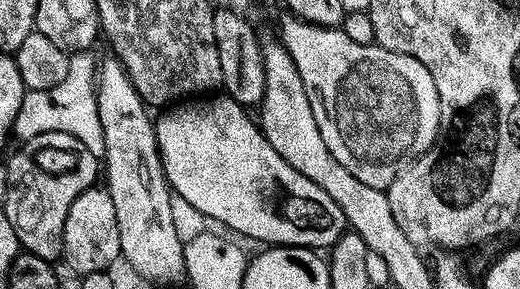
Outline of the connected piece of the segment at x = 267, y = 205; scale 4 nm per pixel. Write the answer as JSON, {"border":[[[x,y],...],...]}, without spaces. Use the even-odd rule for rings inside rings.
{"border":[[[217,95],[219,97],[211,99],[207,102],[205,99],[199,99],[197,103],[191,103],[183,107],[179,107],[167,114],[156,122],[156,139],[157,150],[160,153],[161,164],[164,167],[165,178],[168,180],[170,188],[185,201],[191,202],[191,205],[199,209],[205,217],[216,217],[224,223],[232,226],[237,231],[258,237],[270,244],[270,246],[286,246],[286,247],[306,247],[309,250],[323,251],[333,246],[333,243],[345,234],[348,223],[346,215],[343,213],[339,205],[335,205],[335,201],[331,197],[331,193],[327,193],[327,189],[323,189],[319,185],[315,185],[315,181],[311,181],[311,177],[305,177],[299,173],[297,169],[289,165],[283,160],[281,154],[276,153],[274,146],[267,141],[264,134],[261,132],[260,126],[248,116],[248,110],[240,103],[234,101],[226,95]]]}

